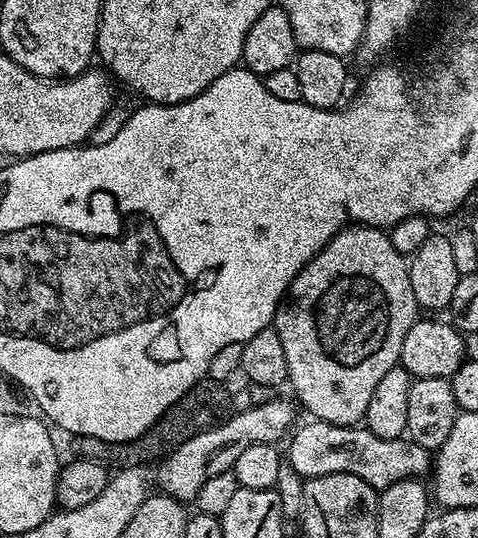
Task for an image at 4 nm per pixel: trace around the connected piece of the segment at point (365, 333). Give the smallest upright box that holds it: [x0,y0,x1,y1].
[272,225,420,426]

